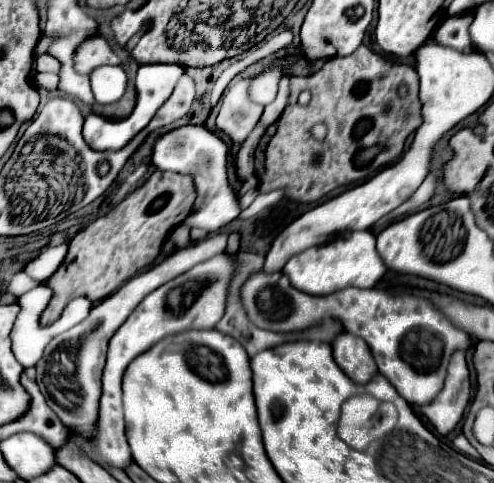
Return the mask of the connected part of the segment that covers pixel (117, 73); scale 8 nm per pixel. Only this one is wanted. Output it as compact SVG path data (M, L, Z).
M98 66L90 72L90 84L98 104L112 104L124 94L126 74L120 66Z

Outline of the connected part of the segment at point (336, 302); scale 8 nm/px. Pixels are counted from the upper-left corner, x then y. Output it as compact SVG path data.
M258 270L242 284L240 298L242 298L242 306L244 306L250 322L256 324L258 328L272 330L272 332L304 330L326 318L338 318L348 332L366 340L380 374L384 374L392 382L392 386L398 390L398 394L412 406L430 404L440 394L440 388L444 386L444 376L446 376L450 354L454 350L468 350L474 344L474 340L466 332L462 332L460 328L452 328L448 318L442 312L438 312L428 300L416 298L412 294L392 294L382 288L370 288L370 290L344 288L330 296L310 296L310 294L304 294L304 292L292 288L284 272L268 274L264 270Z

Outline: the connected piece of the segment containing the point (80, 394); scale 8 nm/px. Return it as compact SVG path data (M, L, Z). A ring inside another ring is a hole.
M216 234L212 238L198 242L192 248L176 250L162 264L152 266L150 270L146 270L142 274L136 274L122 288L118 288L112 296L108 296L102 302L98 302L96 306L92 306L90 314L80 324L76 324L74 328L66 330L60 336L56 336L46 346L40 362L36 364L36 384L40 386L40 392L44 392L48 406L56 412L56 416L68 428L76 428L84 436L90 436L94 432L94 422L98 416L98 398L100 398L100 376L102 376L102 368L106 362L108 340L126 322L130 312L142 302L144 296L148 296L158 286L184 274L186 270L194 268L196 264L226 252L226 238L228 238L228 234Z

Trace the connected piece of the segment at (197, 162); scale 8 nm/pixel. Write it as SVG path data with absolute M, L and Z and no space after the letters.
M186 124L154 140L150 160L156 170L190 174L192 178L196 178L198 200L194 202L194 208L190 216L184 220L184 224L202 228L206 232L218 232L220 228L230 224L234 218L238 218L240 206L238 206L236 192L228 182L226 156L228 156L228 146L216 134L212 134L204 124Z

